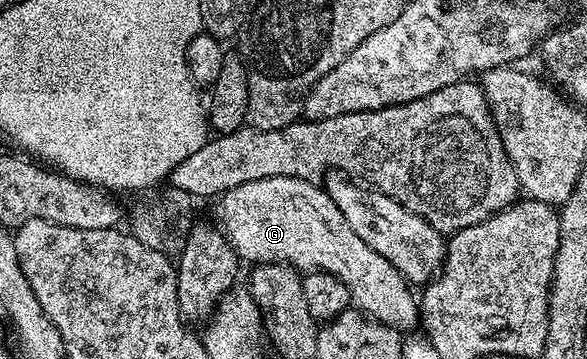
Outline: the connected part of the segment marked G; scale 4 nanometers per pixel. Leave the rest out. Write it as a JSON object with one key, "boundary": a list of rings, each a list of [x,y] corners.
{"boundary":[[[272,176],[264,180],[248,180],[248,184],[240,184],[231,190],[225,190],[213,203],[214,218],[235,254],[243,263],[257,264],[259,262],[286,262],[299,272],[323,270],[348,284],[350,301],[363,314],[382,322],[385,326],[392,326],[399,332],[410,332],[420,322],[420,302],[413,294],[402,273],[380,252],[368,248],[356,232],[344,220],[340,208],[326,195],[321,185],[305,182],[292,176]]]}

